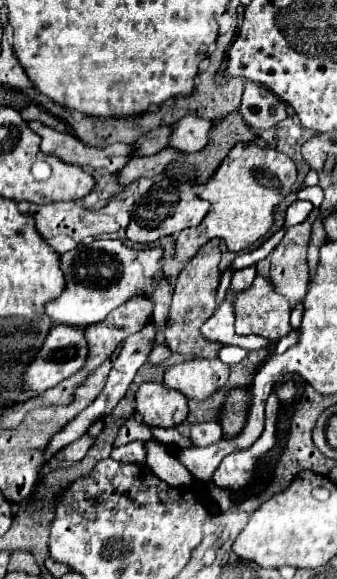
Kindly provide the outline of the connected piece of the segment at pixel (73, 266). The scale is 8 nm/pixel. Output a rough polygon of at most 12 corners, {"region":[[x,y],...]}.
{"region":[[99,239],[61,255],[67,285],[45,305],[89,327],[135,295],[167,323],[161,245]]}

